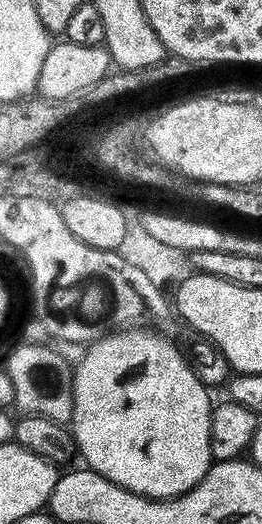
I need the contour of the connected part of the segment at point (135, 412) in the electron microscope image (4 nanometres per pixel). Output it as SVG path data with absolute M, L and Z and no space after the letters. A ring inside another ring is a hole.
M153 328L107 333L84 351L86 354L73 371L75 404L71 433L80 457L85 457L84 465L144 498L178 498L195 488L211 465L210 391L190 366L182 348L168 337L168 333Z

